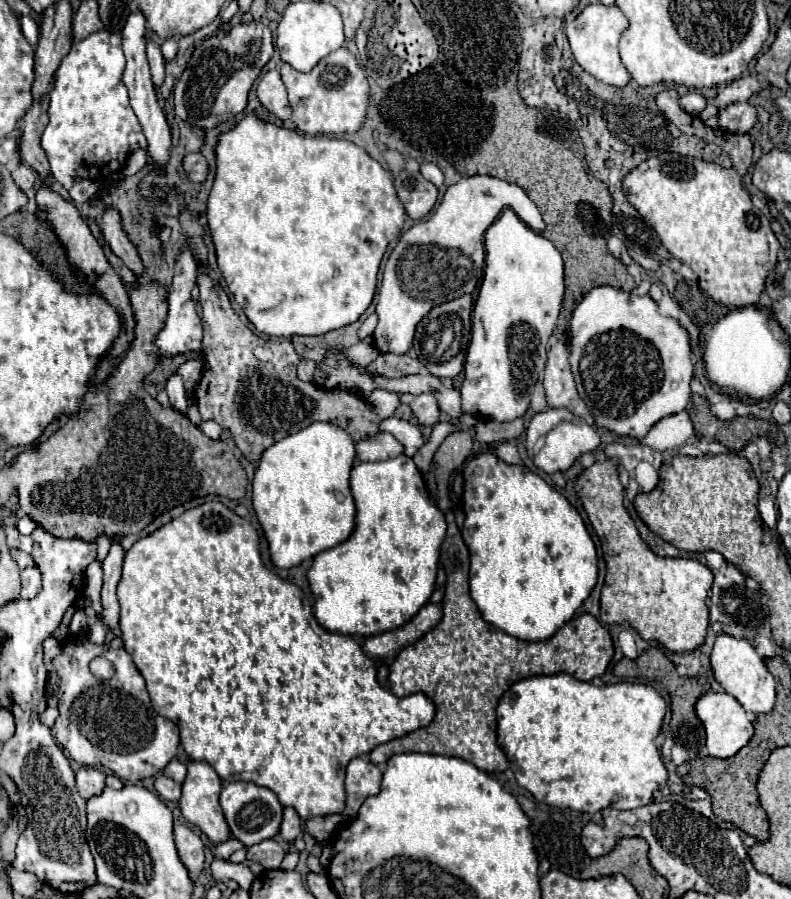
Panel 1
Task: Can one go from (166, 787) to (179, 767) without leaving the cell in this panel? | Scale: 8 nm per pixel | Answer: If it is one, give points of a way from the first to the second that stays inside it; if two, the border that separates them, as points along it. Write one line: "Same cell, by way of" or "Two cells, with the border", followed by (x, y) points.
Two cells, with the border (164, 771), (168, 776), (170, 776), (170, 778), (173, 778), (176, 782), (182, 783)

